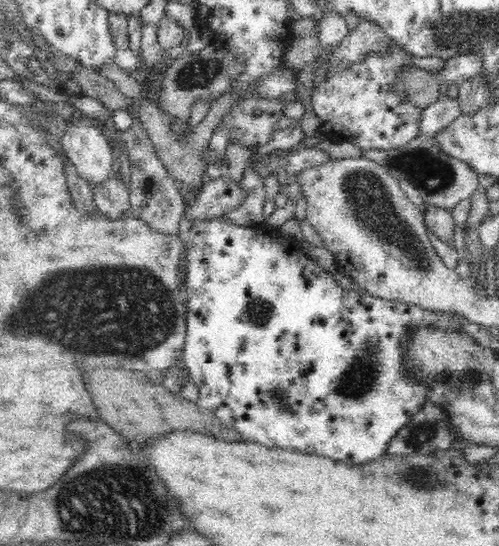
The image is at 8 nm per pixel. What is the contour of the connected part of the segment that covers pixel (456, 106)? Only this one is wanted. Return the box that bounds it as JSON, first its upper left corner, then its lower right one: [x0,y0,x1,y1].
[420,96,464,134]

